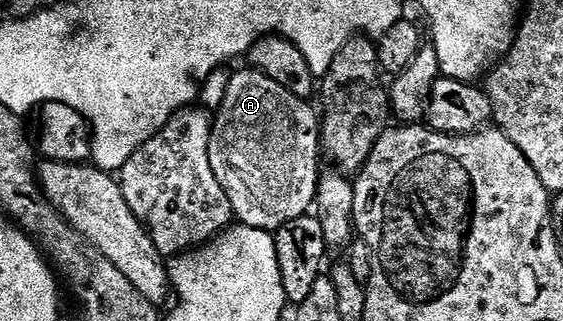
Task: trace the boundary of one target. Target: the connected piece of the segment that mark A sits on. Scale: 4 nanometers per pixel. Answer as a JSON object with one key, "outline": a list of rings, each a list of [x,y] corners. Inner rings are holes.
{"outline":[[[244,67],[240,73],[230,74],[224,102],[213,117],[209,163],[213,163],[217,183],[221,183],[236,202],[243,201],[247,208],[234,210],[234,218],[240,224],[276,232],[290,221],[303,217],[314,206],[321,172],[321,117],[311,103],[293,95],[293,91],[285,91],[281,83],[256,69]]]}

